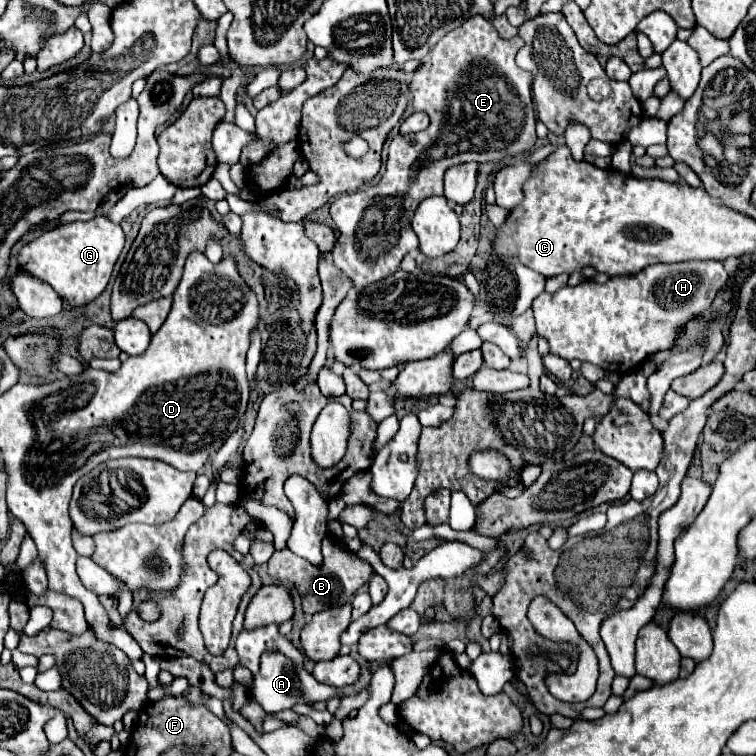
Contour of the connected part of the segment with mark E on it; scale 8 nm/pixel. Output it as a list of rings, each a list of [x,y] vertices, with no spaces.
[[[481,16],[467,20],[461,28],[445,34],[435,48],[429,50],[421,66],[413,72],[409,90],[413,100],[431,100],[431,124],[427,130],[417,134],[399,134],[389,146],[389,160],[383,178],[377,186],[363,188],[353,194],[339,196],[331,204],[331,218],[339,228],[335,242],[333,262],[349,278],[355,288],[367,288],[373,282],[383,280],[399,270],[401,260],[407,252],[419,250],[419,240],[411,228],[417,206],[437,192],[443,194],[443,174],[447,168],[463,162],[495,162],[513,160],[521,152],[535,146],[535,110],[531,102],[531,76],[515,64],[515,54],[521,48],[521,38],[501,38],[497,30]]]

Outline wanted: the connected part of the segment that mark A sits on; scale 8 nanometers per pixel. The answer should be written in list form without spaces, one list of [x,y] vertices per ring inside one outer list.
[[[265,652],[261,656],[261,670],[259,670],[259,674],[253,676],[253,688],[251,688],[251,696],[269,714],[291,708],[297,702],[305,702],[305,704],[307,702],[319,702],[319,700],[329,700],[337,694],[339,694],[337,688],[319,684],[317,680],[313,680],[313,676],[305,668],[295,668],[295,664],[289,658],[281,656],[279,652]]]

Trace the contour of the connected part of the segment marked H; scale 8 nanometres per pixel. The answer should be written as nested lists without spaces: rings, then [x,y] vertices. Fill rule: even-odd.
[[[675,262],[675,264],[655,264],[647,266],[641,272],[613,276],[607,284],[597,284],[591,280],[581,282],[579,286],[565,286],[557,290],[555,294],[543,292],[533,302],[535,322],[537,322],[537,334],[549,340],[551,352],[563,356],[565,360],[581,360],[591,362],[595,366],[605,368],[611,372],[627,374],[641,362],[645,362],[651,354],[671,348],[675,340],[675,332],[679,326],[683,326],[693,316],[705,314],[719,288],[727,282],[727,270],[723,262]]]

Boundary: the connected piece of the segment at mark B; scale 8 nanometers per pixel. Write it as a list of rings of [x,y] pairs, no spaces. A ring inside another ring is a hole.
[[[327,534],[323,538],[323,564],[315,566],[311,562],[307,562],[301,556],[295,556],[287,546],[283,550],[277,550],[269,562],[269,576],[277,582],[289,582],[301,596],[301,604],[303,604],[303,612],[305,614],[317,614],[329,608],[337,608],[343,604],[349,604],[355,596],[355,592],[371,580],[373,576],[373,568],[369,564],[365,564],[363,560],[359,560],[357,556],[353,556],[341,540],[335,540],[331,534]]]

